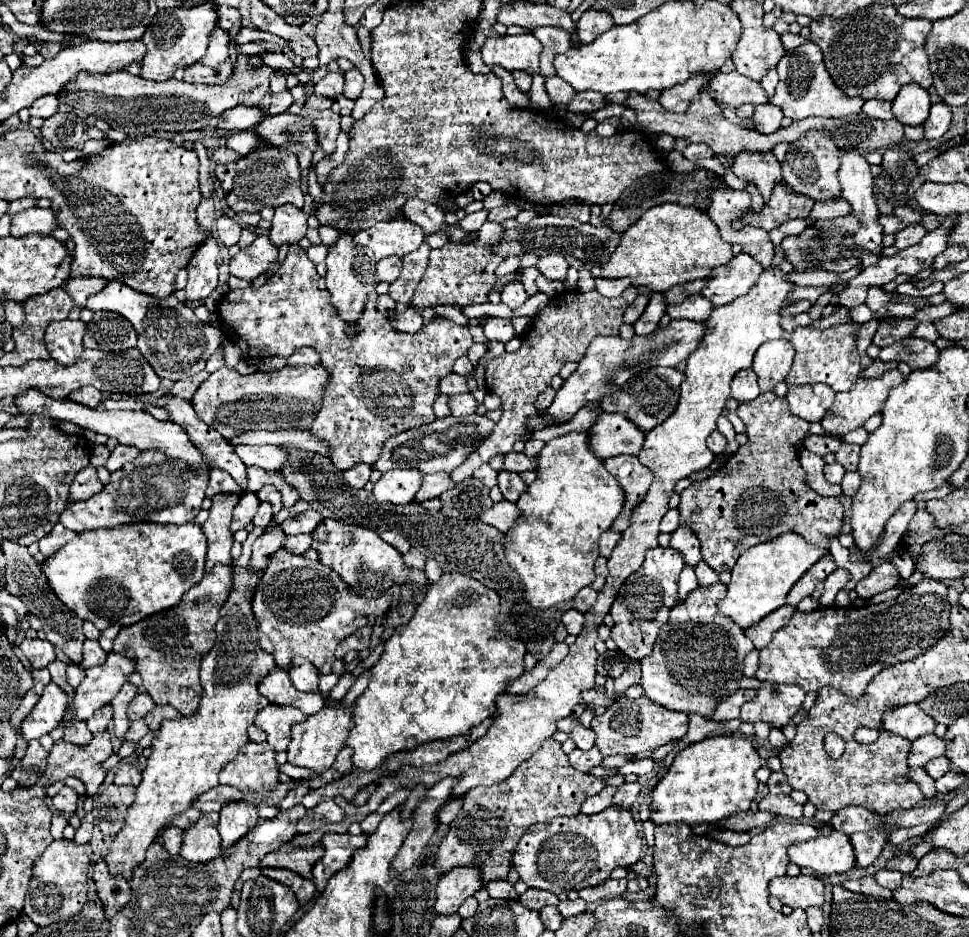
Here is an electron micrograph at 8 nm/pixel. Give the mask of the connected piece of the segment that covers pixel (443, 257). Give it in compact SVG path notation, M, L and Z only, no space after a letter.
M486 222L480 230L478 230L478 238L472 240L472 242L466 242L466 244L456 244L456 242L448 242L444 244L442 248L436 248L430 252L430 264L414 292L414 298L412 298L412 306L418 308L424 308L424 306L434 306L434 304L454 304L454 306L466 306L466 304L482 304L482 302L488 302L488 294L490 290L496 286L498 278L496 278L496 268L504 262L504 258L500 258L500 254L494 252L494 246L498 246L502 242L502 234L504 234L504 228L500 224L494 224L494 222Z

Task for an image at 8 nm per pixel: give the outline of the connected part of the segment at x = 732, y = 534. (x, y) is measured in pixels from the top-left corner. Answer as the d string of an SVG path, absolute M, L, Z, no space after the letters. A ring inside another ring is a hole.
M764 392L748 404L740 404L736 414L746 424L748 442L740 446L718 472L714 472L710 478L692 482L692 486L688 486L680 494L681 501L678 507L680 525L688 526L698 534L704 562L716 572L730 570L744 550L760 542L774 540L784 532L800 534L808 544L828 548L830 536L840 534L844 506L840 498L820 496L808 486L806 470L802 468L798 460L798 450L796 450L798 438L804 438L808 434L808 422L800 420L798 416L792 416L792 412L788 410L786 398L778 398L774 392Z

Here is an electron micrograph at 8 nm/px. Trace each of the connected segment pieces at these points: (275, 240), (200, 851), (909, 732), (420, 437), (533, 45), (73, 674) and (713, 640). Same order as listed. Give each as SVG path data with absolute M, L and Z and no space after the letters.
M284 204L280 208L274 208L272 228L270 228L270 240L272 244L280 246L284 242L296 244L300 238L306 236L306 220L308 214L302 208L296 208L294 204Z
M204 814L184 830L180 856L190 862L208 862L220 854L220 834L216 830L218 814Z
M916 704L898 706L894 712L888 712L884 716L884 728L908 740L916 740L920 736L932 734L934 726L936 722L928 714L924 714Z
M478 414L462 416L462 418L454 418L454 416L436 418L432 424L412 428L412 430L406 430L404 434L392 436L384 444L382 454L374 464L374 468L378 468L380 472L388 472L394 468L418 468L424 474L430 474L430 472L450 474L472 454L472 450L490 434L492 428L494 428L494 422Z
M494 24L484 28L486 42L482 46L484 64L500 64L506 70L526 70L528 74L538 74L538 58L542 52L540 40L534 34L518 34L518 36L500 36L494 30Z
M70 664L68 666L68 684L72 686L72 688L78 688L78 684L84 680L84 676L86 676L86 672L82 670L82 668L76 668L76 664Z
M722 582L698 586L670 610L670 618L660 628L652 654L642 660L642 686L646 698L686 714L696 712L702 718L712 718L716 704L738 690L740 678L744 676L744 658L754 650L754 644L740 626L718 612L716 604L724 596L726 586Z

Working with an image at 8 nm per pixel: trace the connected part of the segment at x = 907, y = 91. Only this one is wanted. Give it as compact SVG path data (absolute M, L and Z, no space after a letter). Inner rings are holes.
M908 84L904 86L896 100L892 102L892 112L900 124L910 124L910 126L920 126L928 118L930 112L930 94L928 90Z

